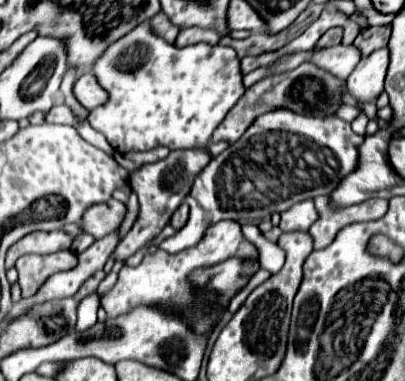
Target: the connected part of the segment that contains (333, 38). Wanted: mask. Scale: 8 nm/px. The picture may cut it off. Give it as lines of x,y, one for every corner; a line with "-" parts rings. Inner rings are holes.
334,27
334,29
328,29
328,31
318,39
318,43
314,45
314,49
332,47
332,45
338,45
340,41
342,41
342,29
340,29
340,27

